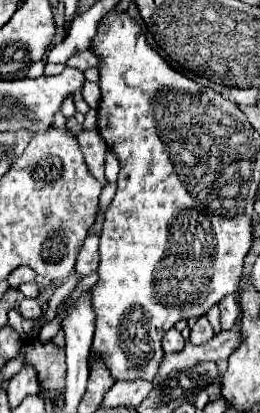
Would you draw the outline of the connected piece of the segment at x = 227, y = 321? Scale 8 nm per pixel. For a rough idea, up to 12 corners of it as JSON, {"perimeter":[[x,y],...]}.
{"perimeter":[[235,294],[219,302],[221,326],[231,330],[241,314]]}

